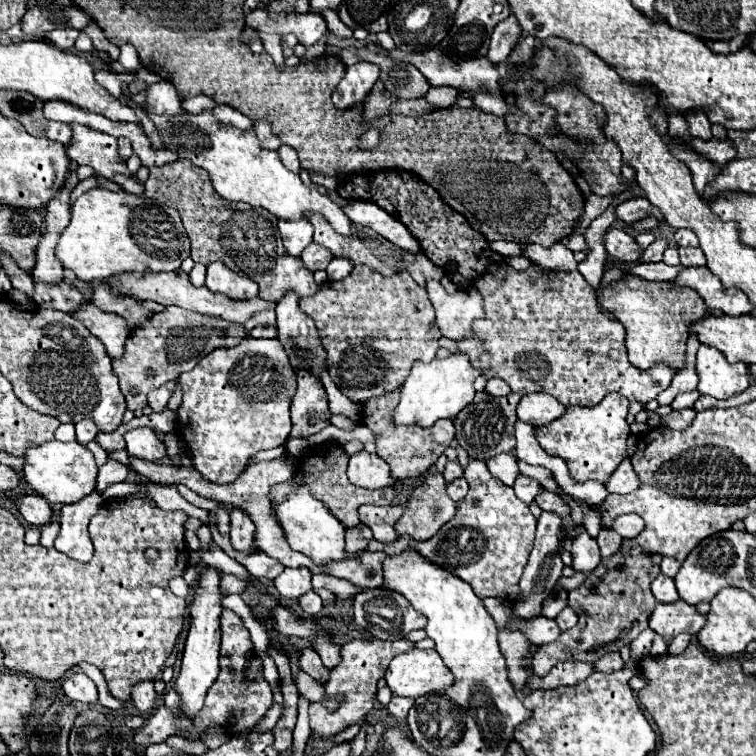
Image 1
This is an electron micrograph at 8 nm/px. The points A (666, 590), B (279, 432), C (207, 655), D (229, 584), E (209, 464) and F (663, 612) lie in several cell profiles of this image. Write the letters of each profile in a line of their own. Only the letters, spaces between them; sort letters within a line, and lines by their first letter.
A
B E
C
D
F

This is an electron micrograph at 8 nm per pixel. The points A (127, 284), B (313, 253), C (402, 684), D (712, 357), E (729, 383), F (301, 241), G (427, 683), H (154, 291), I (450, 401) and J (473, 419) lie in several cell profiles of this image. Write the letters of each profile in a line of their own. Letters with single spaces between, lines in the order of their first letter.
A H
B
C G
D E
F
I
J

